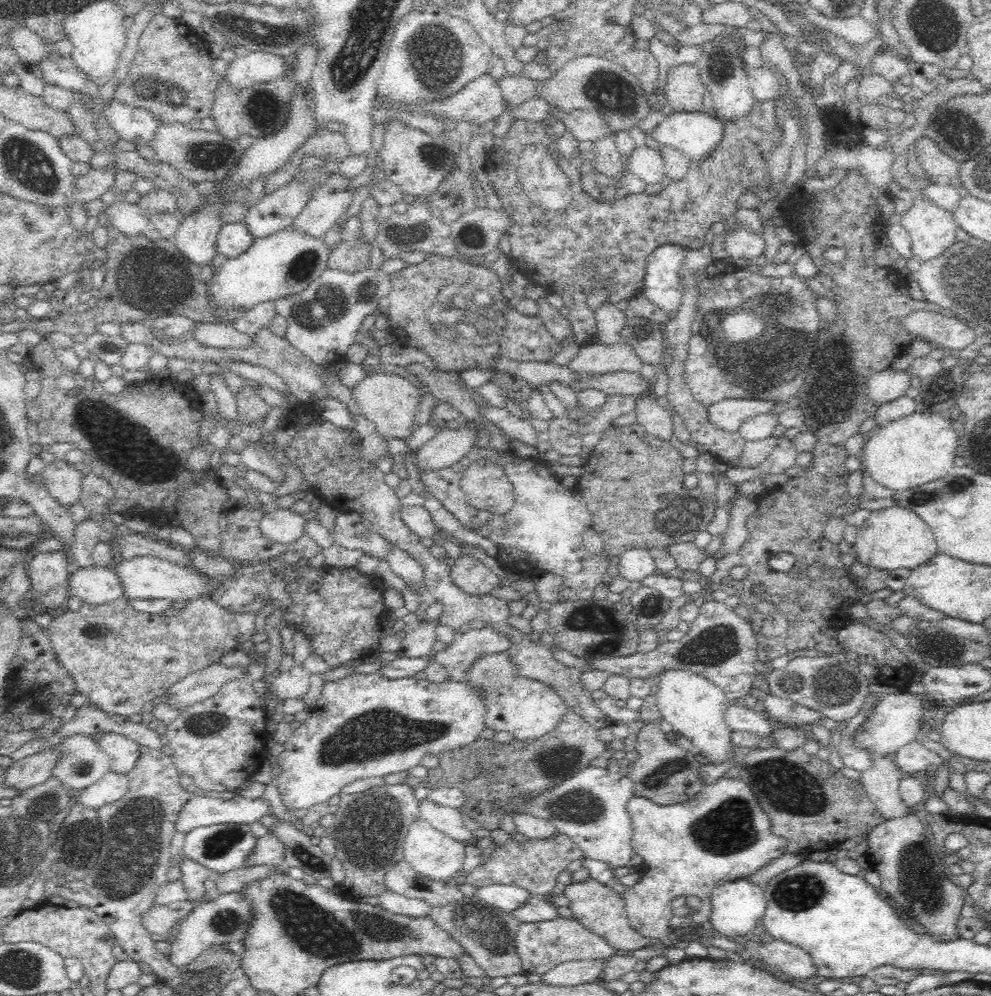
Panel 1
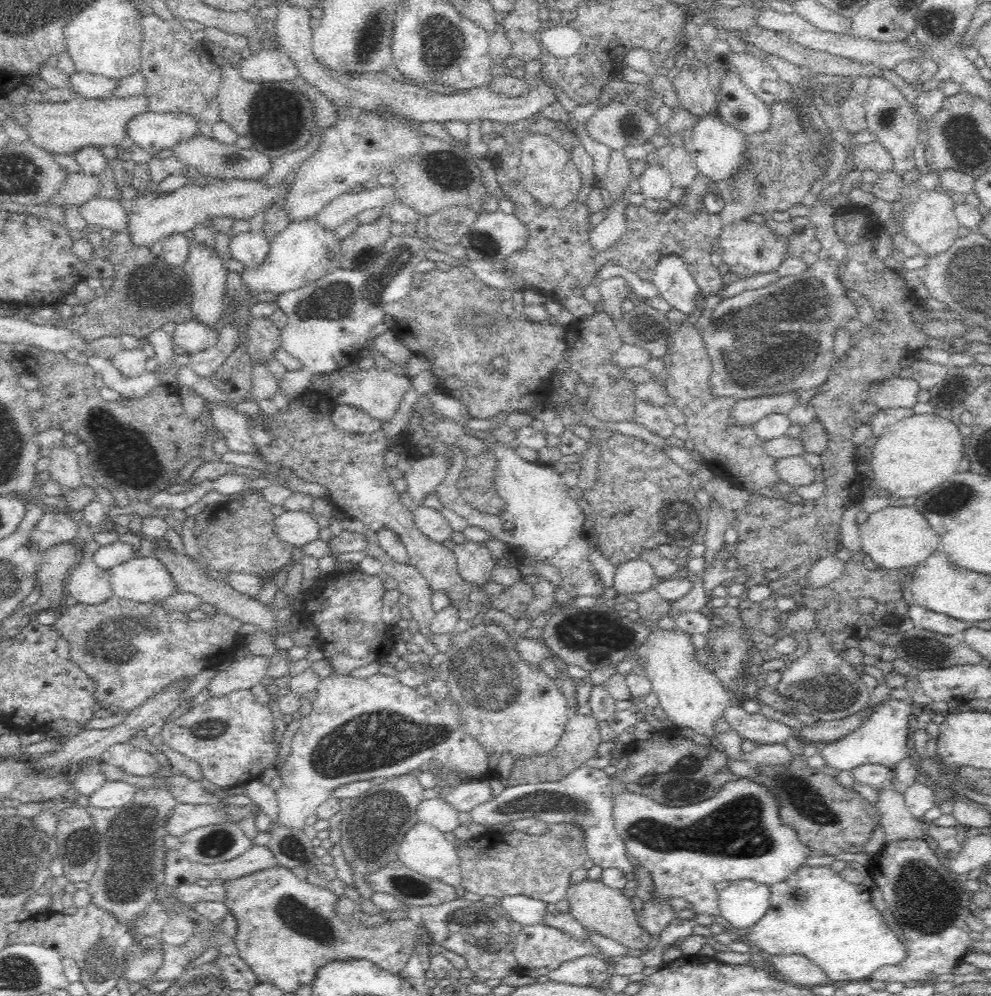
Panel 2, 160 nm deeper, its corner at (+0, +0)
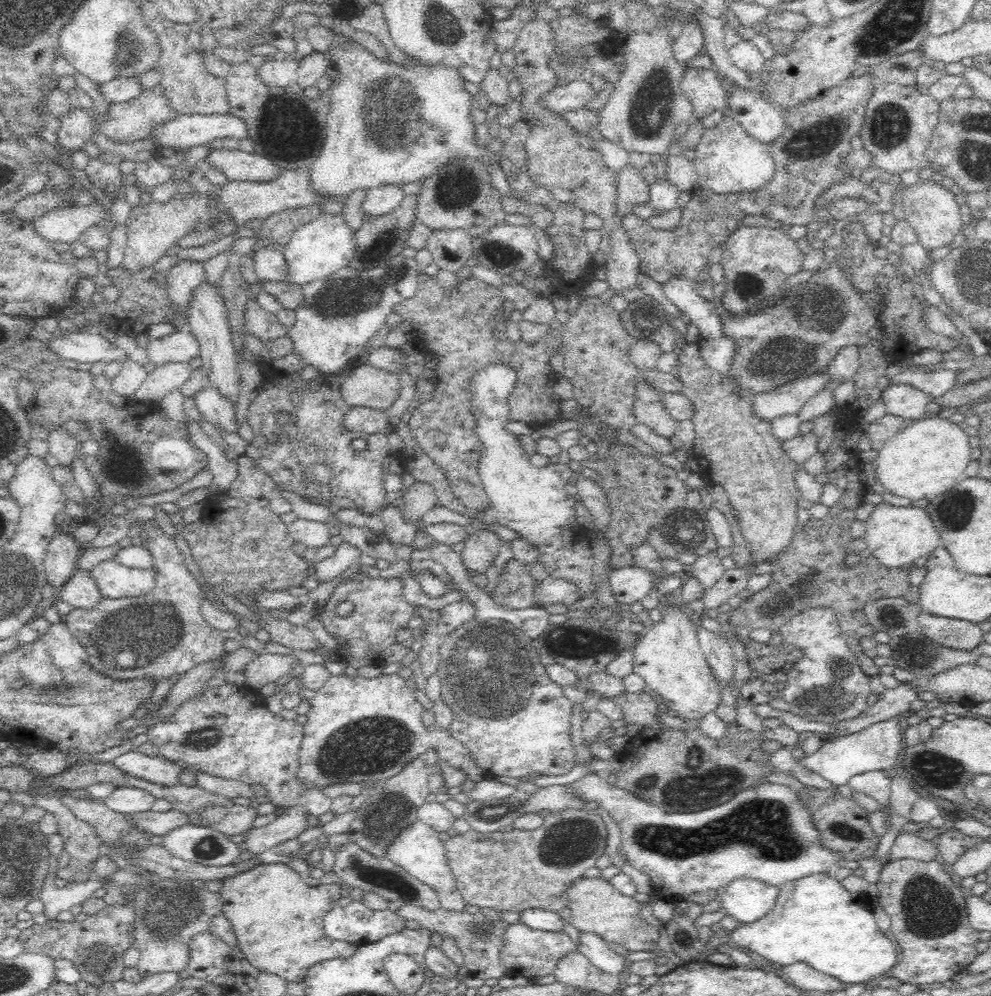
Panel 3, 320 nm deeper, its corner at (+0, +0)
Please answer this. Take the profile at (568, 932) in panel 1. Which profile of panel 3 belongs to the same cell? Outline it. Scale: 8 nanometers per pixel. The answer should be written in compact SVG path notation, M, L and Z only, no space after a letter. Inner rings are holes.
M520 922L511 924L504 930L504 934L502 934L502 948L500 948L498 953L500 953L500 961L502 961L506 975L514 976L520 974L520 976L526 976L526 978L535 980L536 978L553 974L558 960L564 954L574 950L575 948L570 937L564 931L556 933L534 930Z

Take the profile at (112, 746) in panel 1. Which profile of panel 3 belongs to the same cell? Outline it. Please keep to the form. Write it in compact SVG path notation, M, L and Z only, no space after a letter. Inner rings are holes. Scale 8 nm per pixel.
M126 752L114 759L113 766L134 778L160 786L179 785L184 768L178 763L168 762L157 756L145 756L140 752Z

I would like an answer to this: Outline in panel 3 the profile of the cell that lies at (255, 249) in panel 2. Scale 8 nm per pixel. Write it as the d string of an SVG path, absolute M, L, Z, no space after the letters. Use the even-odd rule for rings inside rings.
M256 247L253 256L259 281L290 284L290 269L281 249Z

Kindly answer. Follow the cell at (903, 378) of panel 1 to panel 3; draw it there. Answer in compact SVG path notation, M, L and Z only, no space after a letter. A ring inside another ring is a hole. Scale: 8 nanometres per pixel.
M892 382L883 392L885 411L898 416L904 421L912 422L919 419L926 406L934 401L930 394L912 384Z

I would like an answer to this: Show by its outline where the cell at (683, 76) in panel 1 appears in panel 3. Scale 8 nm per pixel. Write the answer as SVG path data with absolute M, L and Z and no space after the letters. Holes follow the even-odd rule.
M688 65L681 87L694 105L698 120L708 117L716 110L727 112L728 93L722 87L722 79L714 68L697 69Z

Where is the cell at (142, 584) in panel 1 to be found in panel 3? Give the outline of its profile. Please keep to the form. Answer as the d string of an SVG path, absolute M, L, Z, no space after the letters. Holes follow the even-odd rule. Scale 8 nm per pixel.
M110 558L93 566L90 575L103 598L126 599L150 592L154 586L154 570L128 568L116 558Z

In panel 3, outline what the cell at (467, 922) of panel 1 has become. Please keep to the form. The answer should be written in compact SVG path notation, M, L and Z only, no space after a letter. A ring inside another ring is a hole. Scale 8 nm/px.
M389 901L389 909L392 909L398 916L404 920L414 920L418 922L422 929L428 929L432 933L451 936L458 941L458 947L463 954L463 965L469 970L469 975L488 980L488 978L502 978L506 975L502 961L500 961L500 948L502 948L502 934L504 928L499 925L493 925L491 920L484 918L480 911L476 914L470 914L468 911L461 913L452 913L438 909L435 911L426 911L417 908L413 903Z

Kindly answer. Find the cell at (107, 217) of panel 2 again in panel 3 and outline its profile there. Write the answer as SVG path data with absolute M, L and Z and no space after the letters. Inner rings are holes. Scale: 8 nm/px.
M82 206L52 210L33 221L32 226L45 241L71 245L88 227L107 221L109 218L101 206Z

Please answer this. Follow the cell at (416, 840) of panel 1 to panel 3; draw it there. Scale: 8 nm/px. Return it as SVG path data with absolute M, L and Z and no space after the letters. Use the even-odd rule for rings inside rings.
M417 819L412 824L406 826L406 828L402 828L402 832L399 832L398 836L394 837L392 844L386 848L384 857L391 863L396 864L396 866L404 869L416 880L434 889L438 896L439 909L452 911L452 913L461 913L466 911L467 905L455 887L452 871L450 871L444 856L443 842L440 841L438 835L438 831Z

